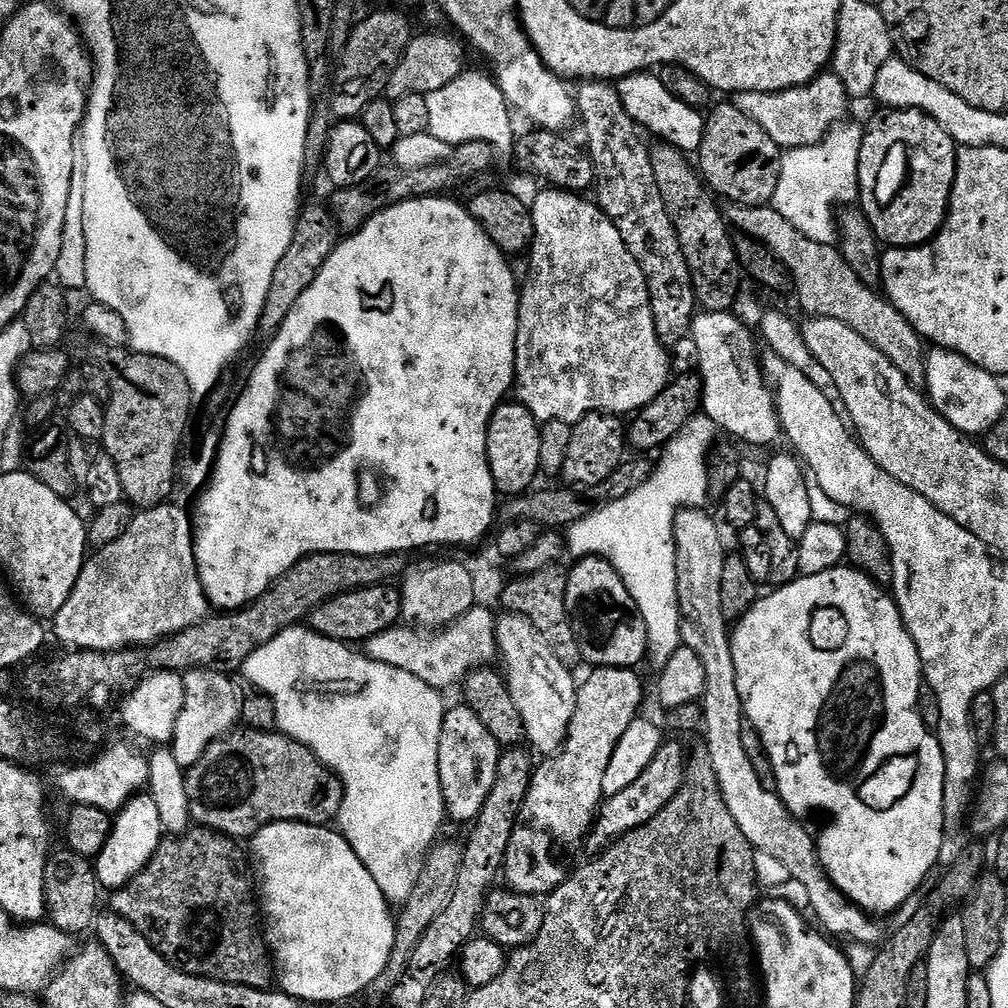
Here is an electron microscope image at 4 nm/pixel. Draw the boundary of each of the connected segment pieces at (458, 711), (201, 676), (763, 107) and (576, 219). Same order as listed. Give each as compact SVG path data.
M461 706L447 709L440 748L441 780L447 815L451 819L453 816L456 820L475 821L490 798L490 790L494 790L502 745L488 728L487 722L473 708Z
M213 668L189 669L184 676L184 706L175 726L171 751L181 768L187 770L197 764L202 754L215 740L237 729L244 714L245 693L225 671Z
M821 74L808 84L787 88L781 92L742 92L738 96L739 107L761 124L778 142L781 149L791 150L802 146L814 146L845 119L850 93L839 75Z
M548 188L539 194L532 209L535 218L538 248L540 257L536 260L536 270L532 276L532 288L523 293L522 313L520 316L520 336L516 347L516 396L517 401L526 407L542 424L554 421L564 421L576 425L583 417L594 412L625 414L624 412L639 413L666 391L673 379L672 360L668 357L668 348L660 341L660 326L652 309L652 288L649 284L649 274L641 257L630 254L627 237L600 206L593 201L584 200L585 197L570 193L566 190Z

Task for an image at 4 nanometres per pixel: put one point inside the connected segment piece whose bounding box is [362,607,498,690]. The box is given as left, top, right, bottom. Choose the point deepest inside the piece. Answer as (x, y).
(442, 658)

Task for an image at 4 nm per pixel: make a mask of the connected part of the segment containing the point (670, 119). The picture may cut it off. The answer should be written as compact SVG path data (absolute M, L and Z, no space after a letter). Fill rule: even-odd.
M645 70L635 76L625 76L619 85L619 91L624 97L626 110L637 123L648 129L653 137L666 136L671 145L686 154L695 153L704 144L706 129L705 113L691 108L680 96L675 96L662 81L656 77L657 73Z

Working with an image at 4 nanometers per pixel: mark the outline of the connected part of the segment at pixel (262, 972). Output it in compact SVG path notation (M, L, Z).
M203 826L189 827L183 835L160 841L152 861L126 886L111 893L111 911L126 918L166 959L183 972L209 976L227 984L271 989L274 961L262 927L262 908L258 903L258 884L249 853L239 848L233 837Z

